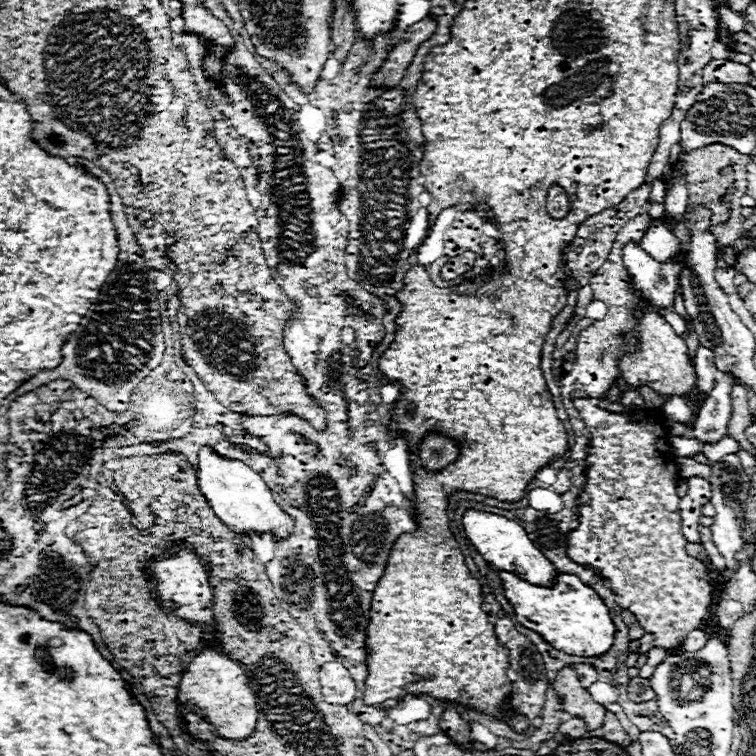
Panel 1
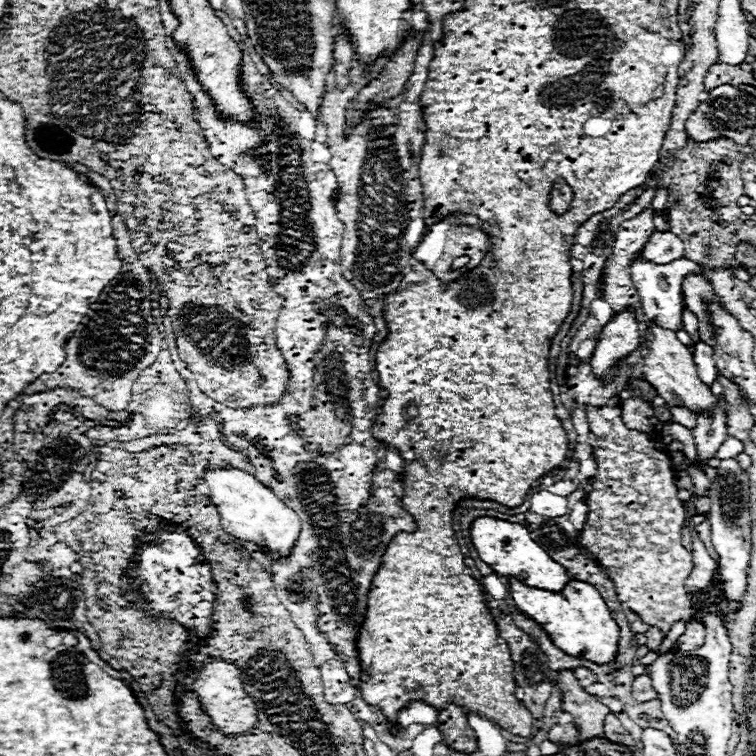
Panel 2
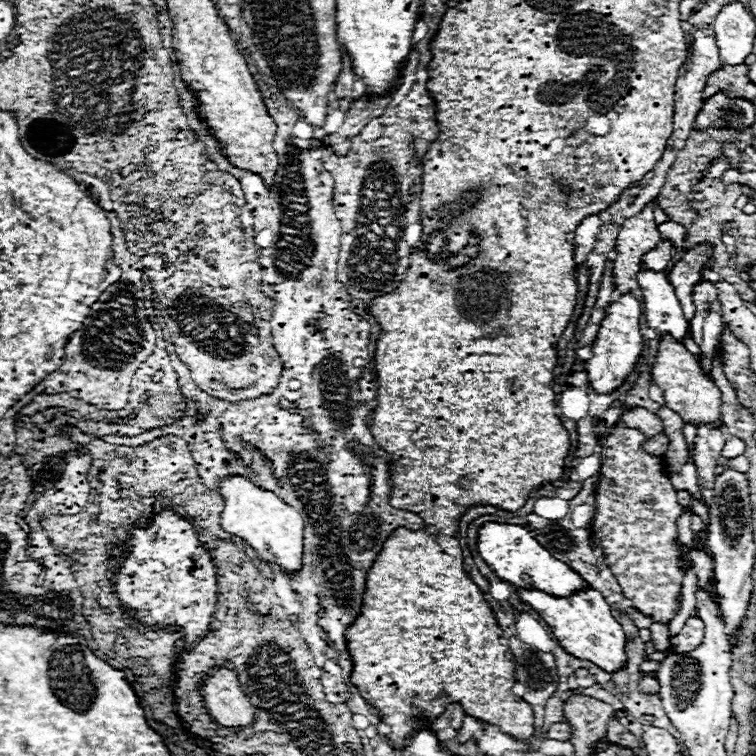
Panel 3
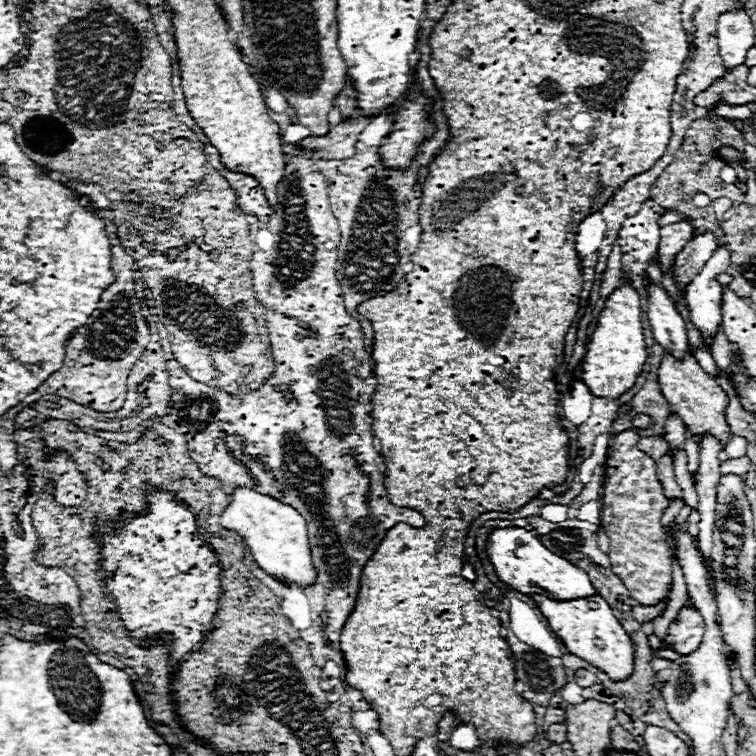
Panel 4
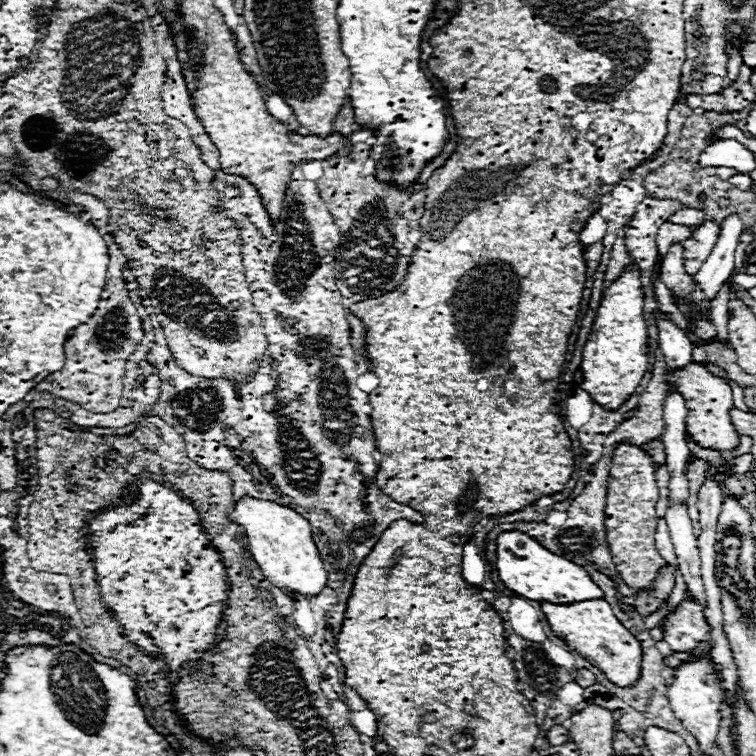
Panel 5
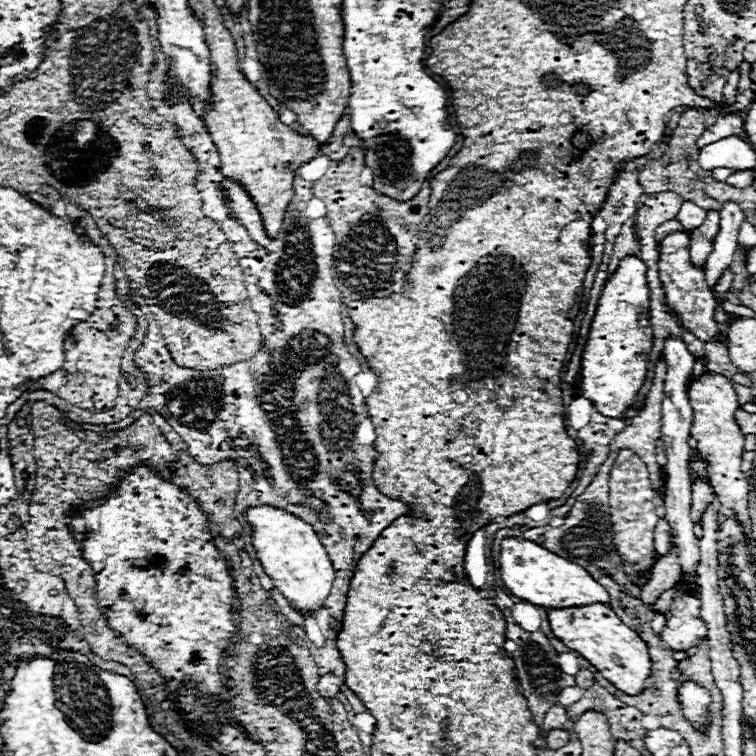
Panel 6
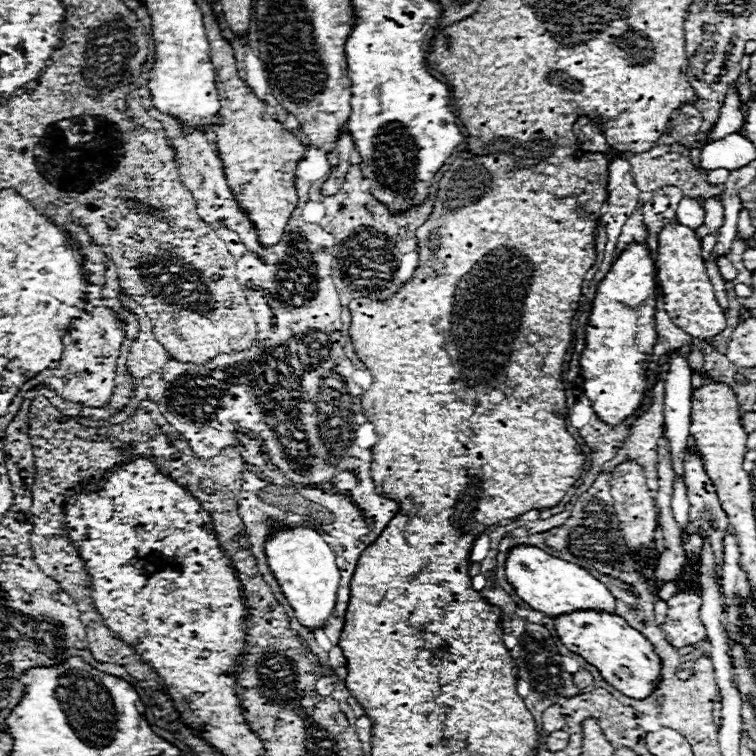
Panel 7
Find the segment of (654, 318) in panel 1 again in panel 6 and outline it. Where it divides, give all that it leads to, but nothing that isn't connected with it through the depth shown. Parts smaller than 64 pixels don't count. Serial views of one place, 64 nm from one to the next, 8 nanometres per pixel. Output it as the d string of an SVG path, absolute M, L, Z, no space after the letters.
M704 372L698 380L690 380L688 400L694 410L690 436L698 442L696 452L700 460L708 462L708 480L714 486L722 508L730 510L728 514L734 514L738 516L738 520L742 520L742 528L746 528L746 544L750 544L750 552L752 552L754 538L752 538L752 522L750 522L750 510L748 510L750 488L748 488L746 474L740 470L742 452L744 452L744 434L738 428L734 418L734 412L738 410L738 396L734 392L734 386L728 378L720 374Z

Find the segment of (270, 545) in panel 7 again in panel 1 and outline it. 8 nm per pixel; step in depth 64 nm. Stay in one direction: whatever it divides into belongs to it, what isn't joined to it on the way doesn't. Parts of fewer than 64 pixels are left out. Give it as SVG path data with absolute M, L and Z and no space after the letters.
M202 448L198 458L198 486L200 492L206 496L212 510L220 516L220 520L234 530L236 534L270 534L276 538L288 538L294 530L294 520L286 514L276 502L270 488L264 480L250 470L246 464L238 460L220 458L214 450Z

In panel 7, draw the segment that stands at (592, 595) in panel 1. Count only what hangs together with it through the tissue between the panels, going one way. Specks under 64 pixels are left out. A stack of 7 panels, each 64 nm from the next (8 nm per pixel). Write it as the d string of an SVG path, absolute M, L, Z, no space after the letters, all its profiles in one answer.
M584 610L584 612L572 612L554 618L554 626L562 644L568 650L582 656L588 664L596 666L602 678L624 696L634 700L644 700L658 688L662 680L660 656L656 654L652 642L642 632L634 630L620 616Z

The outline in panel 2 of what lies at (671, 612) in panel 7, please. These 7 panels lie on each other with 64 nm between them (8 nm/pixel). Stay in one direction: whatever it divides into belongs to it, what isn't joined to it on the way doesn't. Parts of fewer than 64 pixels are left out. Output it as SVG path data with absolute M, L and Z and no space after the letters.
M698 620L688 622L686 632L676 640L676 648L682 650L682 652L696 650L696 648L700 648L702 644L704 644L704 624L698 622Z

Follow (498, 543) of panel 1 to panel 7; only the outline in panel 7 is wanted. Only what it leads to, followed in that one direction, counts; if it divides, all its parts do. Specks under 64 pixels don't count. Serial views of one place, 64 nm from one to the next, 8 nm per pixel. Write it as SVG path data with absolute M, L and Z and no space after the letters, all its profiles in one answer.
M534 546L512 548L506 560L506 580L514 586L516 594L526 604L530 604L534 610L544 612L550 618L566 614L566 612L578 612L578 610L590 610L590 608L594 608L596 612L616 614L616 598L612 596L606 584L596 580L588 570L580 568L578 564L554 558Z

